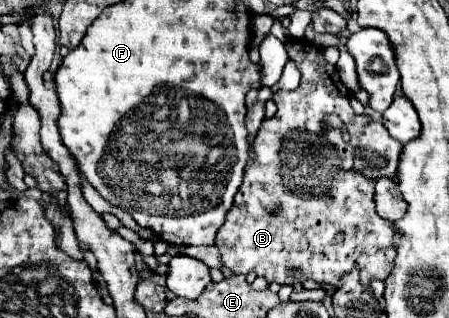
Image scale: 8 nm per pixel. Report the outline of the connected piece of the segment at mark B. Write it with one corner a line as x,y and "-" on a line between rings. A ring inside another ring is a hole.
293,41
287,43
289,57
295,61
297,69
301,71
301,85
295,91
277,91
273,93
273,101
277,105
277,113
271,119
263,119
255,139
253,151
255,161
253,165
245,167
243,183
235,195
231,211
225,215
225,223
219,229
219,239
215,245
221,251
223,265
229,267
233,273
247,275
255,271
259,277
267,281
275,281
279,285
293,285
299,279
287,277
289,267
297,267
303,271
303,281
313,279
319,283
329,283
337,287
341,277
347,275
353,265
357,263
361,269
361,285
367,287
373,279
385,281
391,273
397,249
395,249
395,227
381,219
375,211
375,179
365,177
361,171
353,169
357,141
363,135
367,123
371,123
369,115
357,115
349,105
349,91
341,83
337,69
323,59
319,47
311,45
309,41
-
337,113
343,121
343,129
325,131
325,119
-
281,149
287,149
287,163
283,163
-
343,231
345,241
337,243
335,235

